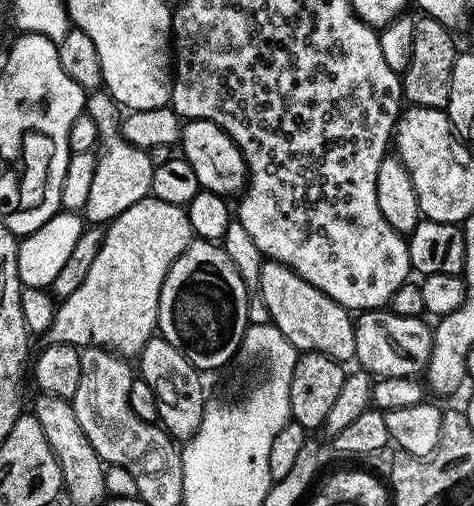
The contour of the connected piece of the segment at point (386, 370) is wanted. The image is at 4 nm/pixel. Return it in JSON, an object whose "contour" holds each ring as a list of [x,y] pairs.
{"contour":[[[384,308],[359,313],[354,320],[355,363],[376,378],[419,377],[427,369],[432,353],[434,328],[427,322],[427,319],[418,316],[394,314]]]}

